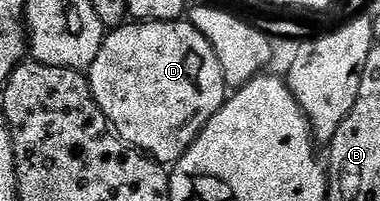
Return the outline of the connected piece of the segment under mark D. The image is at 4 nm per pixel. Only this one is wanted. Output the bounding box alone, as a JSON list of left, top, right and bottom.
[88,21,228,164]

